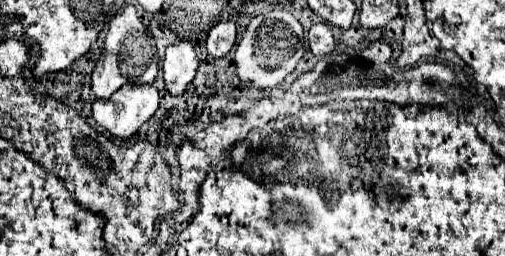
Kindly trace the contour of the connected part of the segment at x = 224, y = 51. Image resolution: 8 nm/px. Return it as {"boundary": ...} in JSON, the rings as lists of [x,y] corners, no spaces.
{"boundary":[[[222,21],[216,23],[206,39],[206,49],[212,57],[222,59],[224,55],[228,55],[228,51],[232,49],[232,45],[236,43],[236,27],[232,21]]]}

